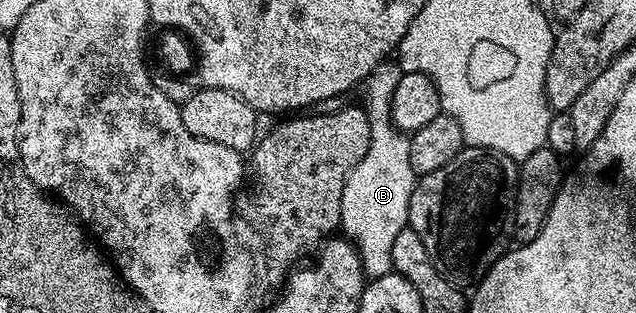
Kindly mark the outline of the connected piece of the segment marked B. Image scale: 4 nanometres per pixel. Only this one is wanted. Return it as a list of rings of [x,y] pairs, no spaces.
[[[383,62],[368,74],[360,85],[361,107],[366,109],[370,123],[368,154],[351,172],[346,173],[344,194],[340,198],[341,231],[358,249],[362,271],[367,277],[387,276],[394,271],[392,246],[396,234],[410,222],[410,199],[416,183],[410,157],[410,136],[398,131],[390,118],[390,103],[396,85],[402,77],[402,67],[396,62]]]

